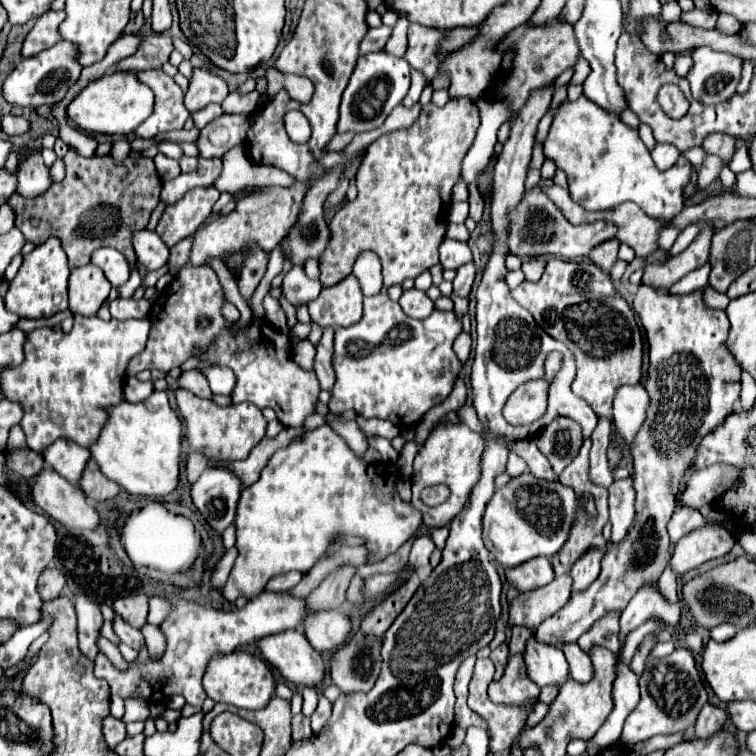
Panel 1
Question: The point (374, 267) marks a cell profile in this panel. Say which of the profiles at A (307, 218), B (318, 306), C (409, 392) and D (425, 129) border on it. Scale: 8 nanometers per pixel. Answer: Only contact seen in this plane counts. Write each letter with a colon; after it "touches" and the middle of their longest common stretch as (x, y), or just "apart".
A: apart
B: touches (359, 283)
C: touches (372, 294)
D: touches (379, 260)

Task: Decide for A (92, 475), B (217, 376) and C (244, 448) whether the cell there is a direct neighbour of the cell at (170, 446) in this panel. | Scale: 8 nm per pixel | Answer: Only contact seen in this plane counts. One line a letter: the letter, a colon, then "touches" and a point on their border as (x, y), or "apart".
A: touches (106, 474)
B: apart
C: touches (183, 423)

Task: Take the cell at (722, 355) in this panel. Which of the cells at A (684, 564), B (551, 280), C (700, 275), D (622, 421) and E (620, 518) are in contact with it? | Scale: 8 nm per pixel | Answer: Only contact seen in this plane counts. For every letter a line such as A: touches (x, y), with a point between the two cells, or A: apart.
A: touches (670, 553)
B: touches (637, 318)
C: touches (686, 293)
D: touches (646, 414)
E: touches (634, 514)

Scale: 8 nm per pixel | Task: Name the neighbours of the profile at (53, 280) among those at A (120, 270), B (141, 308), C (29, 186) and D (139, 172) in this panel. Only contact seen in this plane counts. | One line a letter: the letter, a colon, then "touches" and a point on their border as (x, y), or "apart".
A: apart
B: apart
C: apart
D: touches (61, 246)

